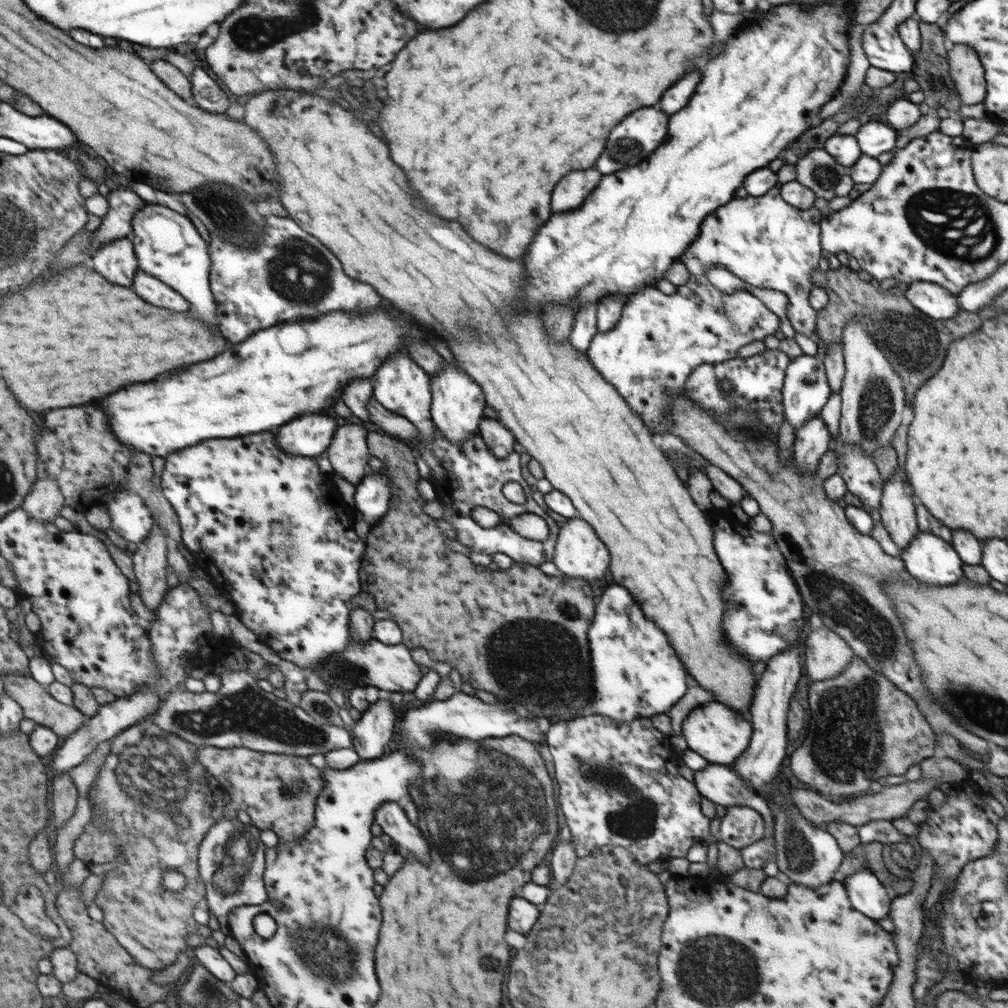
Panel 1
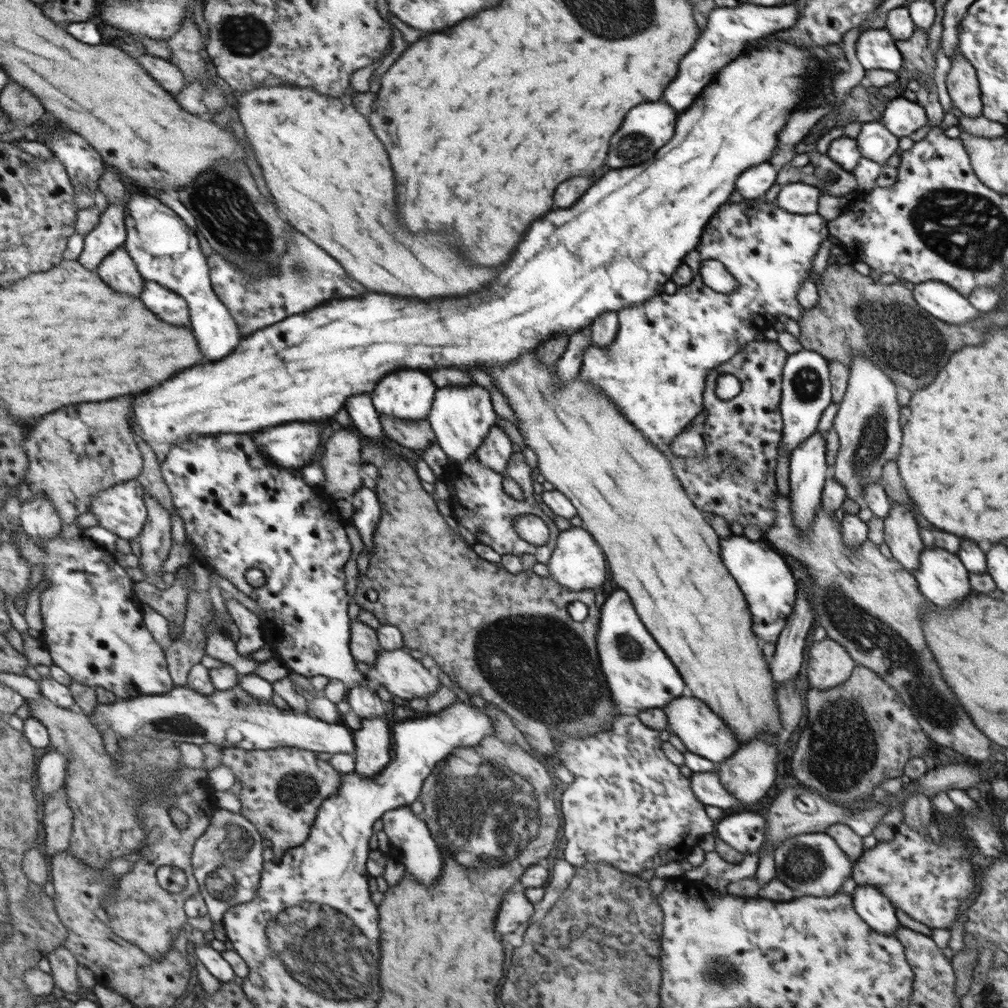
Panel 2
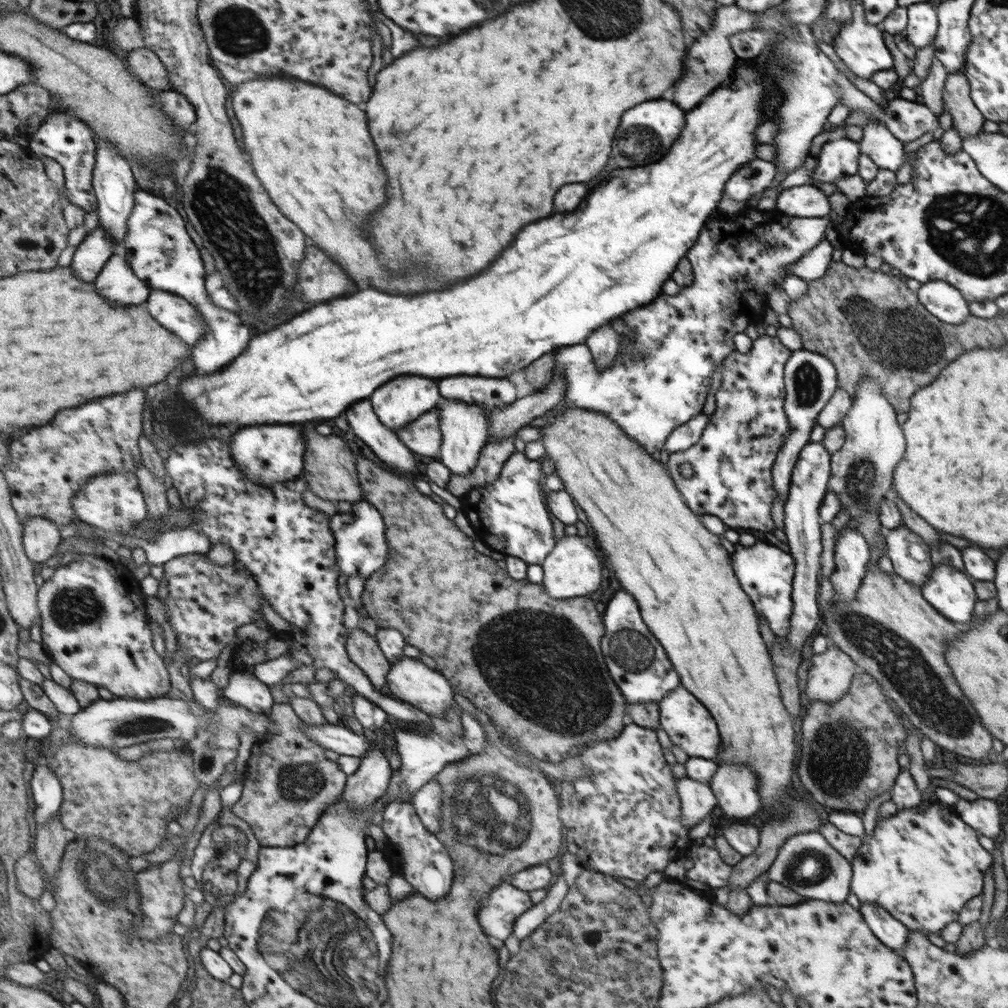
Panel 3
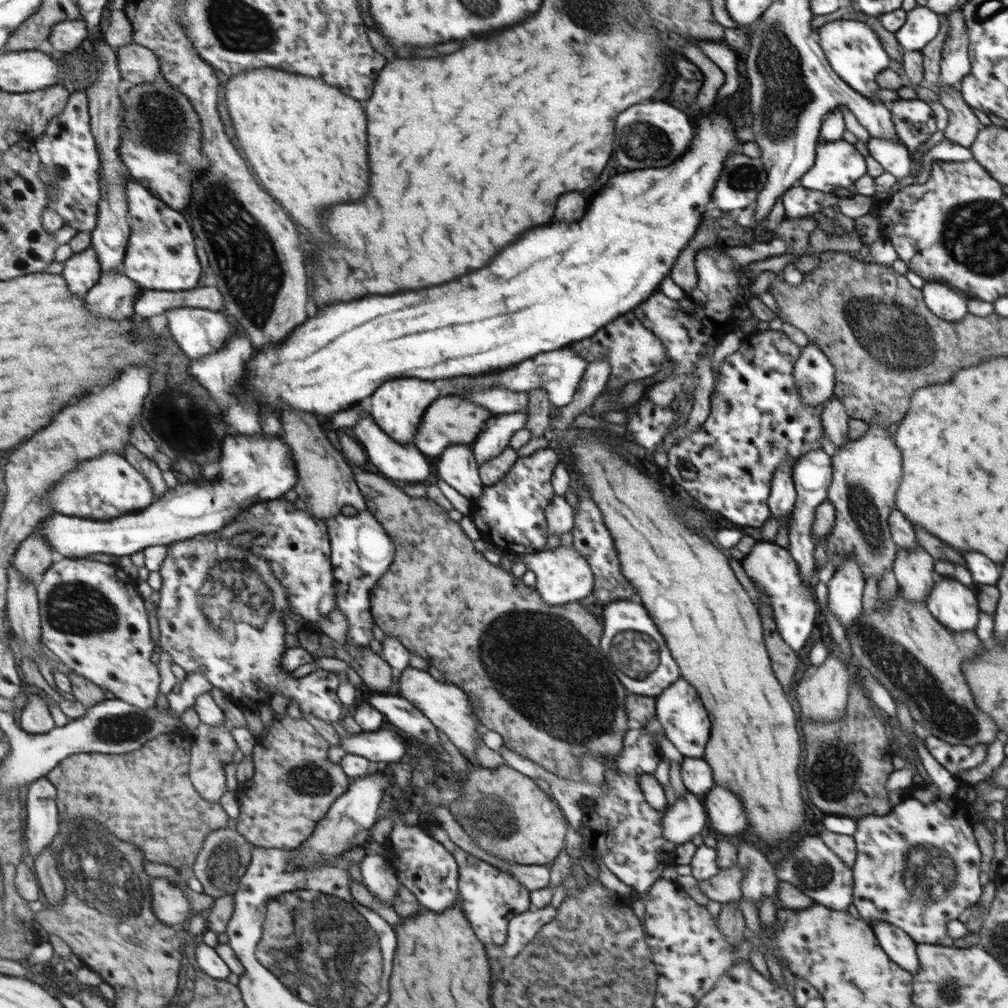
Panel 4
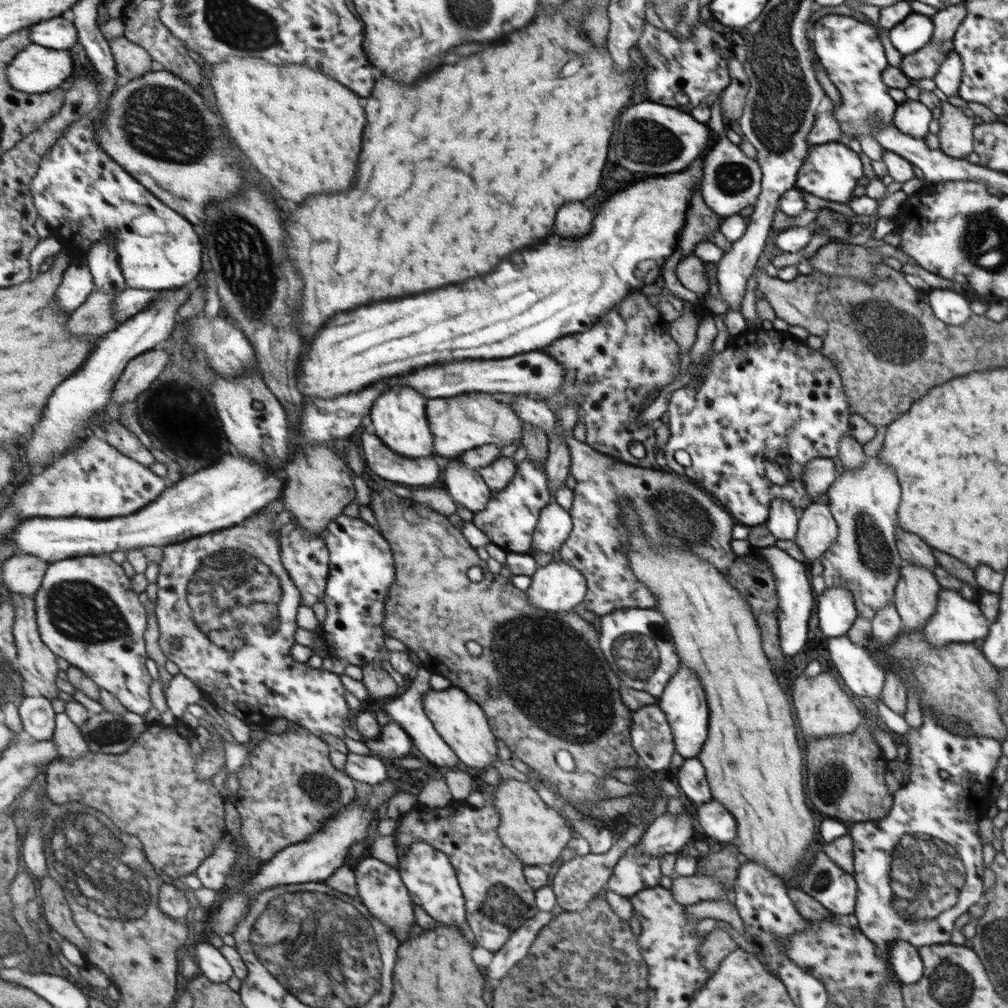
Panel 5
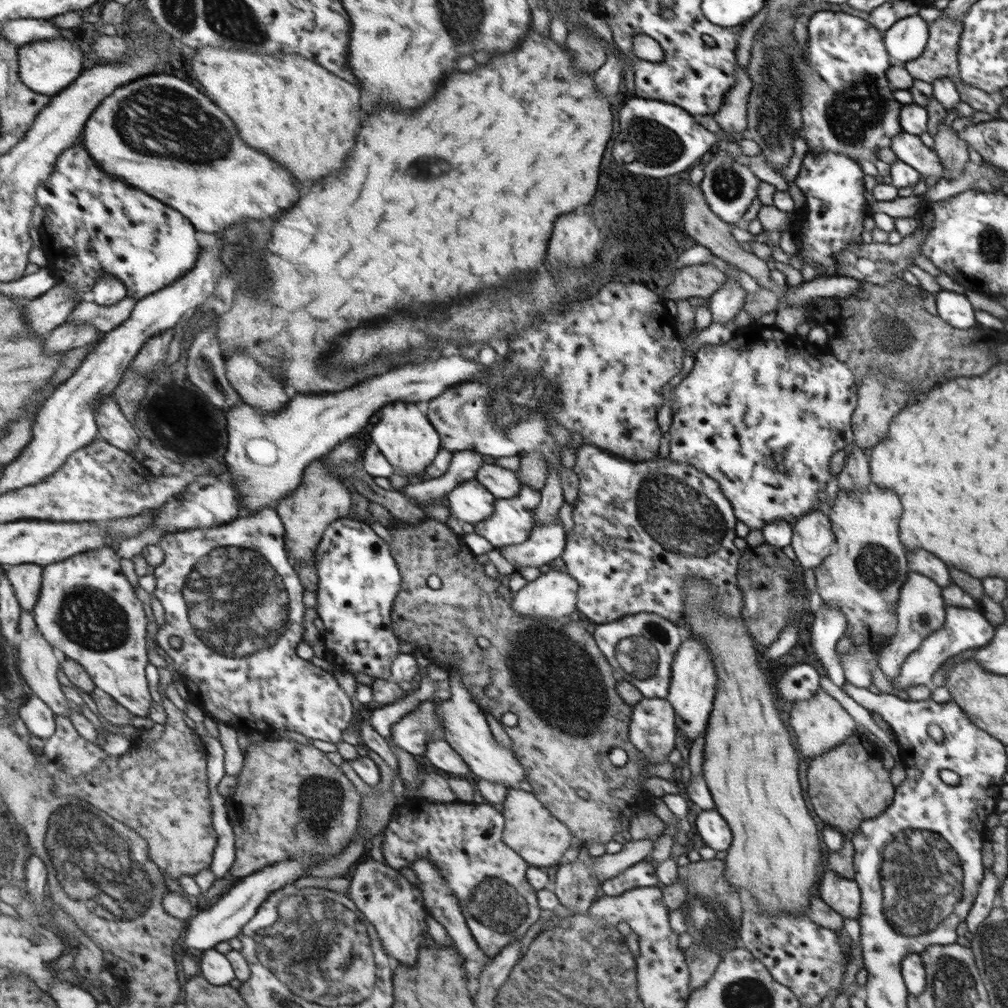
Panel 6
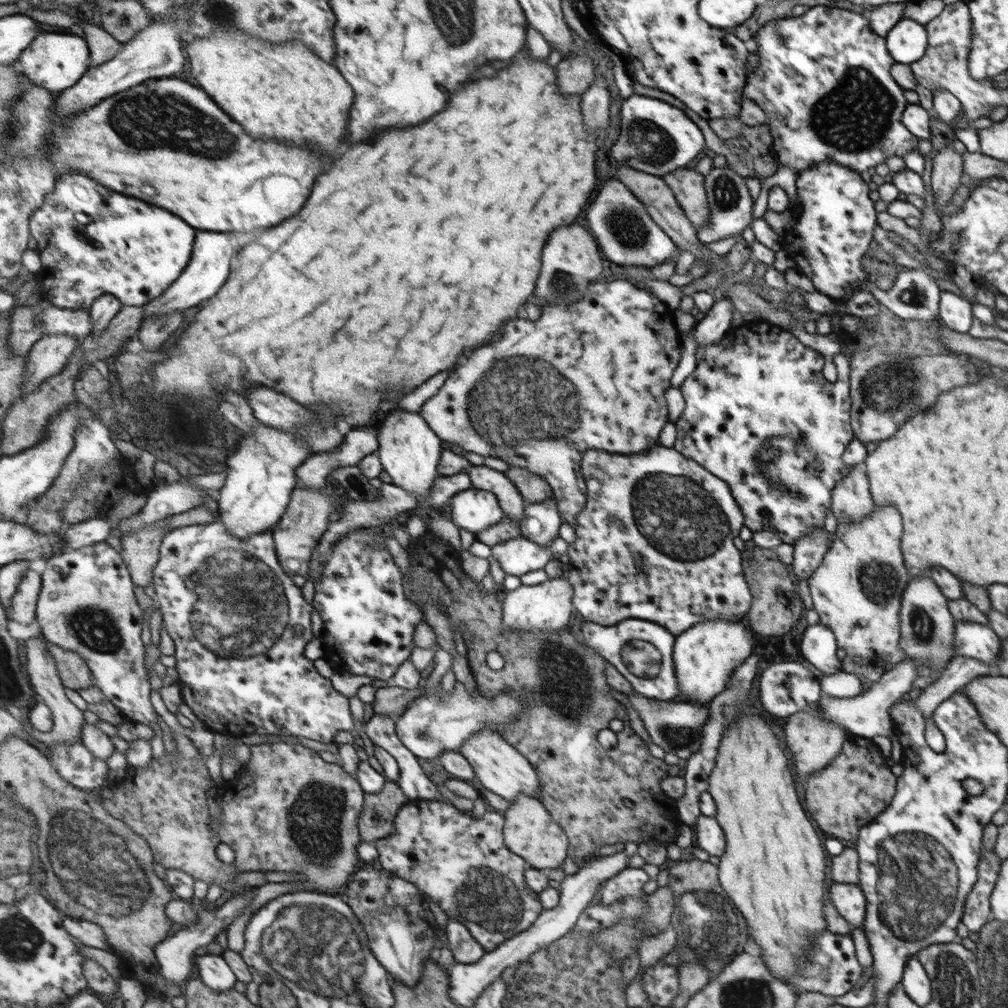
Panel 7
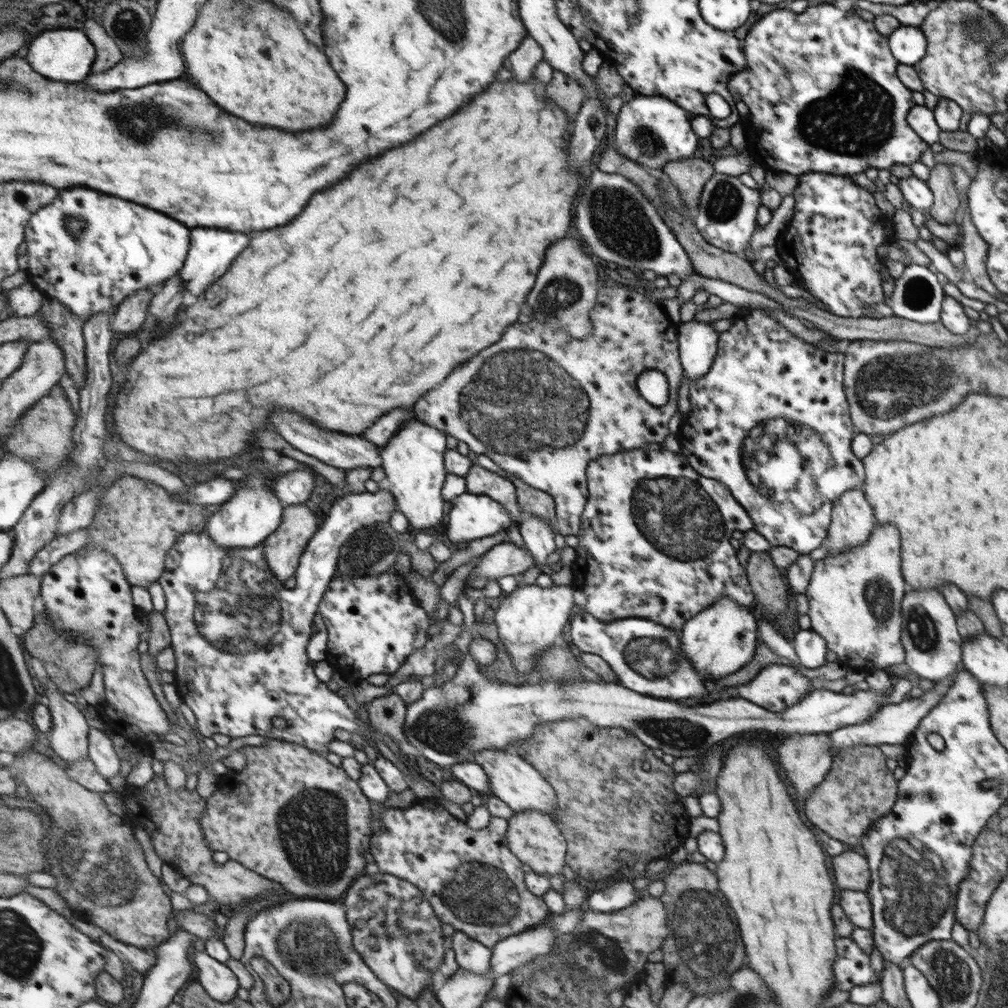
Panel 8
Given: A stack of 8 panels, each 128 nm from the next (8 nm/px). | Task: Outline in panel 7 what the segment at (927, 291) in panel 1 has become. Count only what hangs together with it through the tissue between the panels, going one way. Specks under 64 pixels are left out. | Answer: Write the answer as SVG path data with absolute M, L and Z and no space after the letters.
M942 291L939 302L940 321L952 330L967 333L972 322L970 316L970 302L964 298L952 294L950 291Z

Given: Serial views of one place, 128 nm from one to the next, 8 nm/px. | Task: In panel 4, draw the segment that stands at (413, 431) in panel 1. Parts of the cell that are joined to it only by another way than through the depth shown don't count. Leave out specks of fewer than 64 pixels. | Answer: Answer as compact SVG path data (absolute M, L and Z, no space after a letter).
M456 394L440 395L431 405L418 428L414 445L426 457L440 456L448 446L456 443L474 443L484 432L490 413L484 406L476 405L475 401L462 400Z

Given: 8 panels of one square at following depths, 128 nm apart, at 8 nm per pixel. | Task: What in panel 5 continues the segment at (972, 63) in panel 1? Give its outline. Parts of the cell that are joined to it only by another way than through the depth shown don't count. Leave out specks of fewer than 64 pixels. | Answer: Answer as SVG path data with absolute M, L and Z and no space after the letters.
M944 98L941 109L940 132L937 133L941 152L950 158L967 160L970 152L973 152L973 116Z

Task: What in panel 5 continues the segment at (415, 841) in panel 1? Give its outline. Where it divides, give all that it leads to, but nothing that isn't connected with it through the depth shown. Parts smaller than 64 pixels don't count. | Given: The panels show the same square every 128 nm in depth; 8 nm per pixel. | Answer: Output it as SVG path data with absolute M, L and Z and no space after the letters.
M417 840L410 850L399 854L398 866L398 871L402 873L403 883L411 890L414 904L421 906L438 923L456 926L464 932L464 936L474 940L472 929L468 928L465 899L455 868L444 852L435 849L430 843Z

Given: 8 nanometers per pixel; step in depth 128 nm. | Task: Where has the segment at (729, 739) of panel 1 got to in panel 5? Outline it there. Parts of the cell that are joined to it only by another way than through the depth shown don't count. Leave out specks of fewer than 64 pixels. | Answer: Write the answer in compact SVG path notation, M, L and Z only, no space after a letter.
M684 666L679 668L679 672L676 672L675 677L667 685L667 689L658 697L657 704L665 712L672 729L676 752L685 760L699 755L710 734L710 724L708 724L710 714L706 706L706 696L700 677Z

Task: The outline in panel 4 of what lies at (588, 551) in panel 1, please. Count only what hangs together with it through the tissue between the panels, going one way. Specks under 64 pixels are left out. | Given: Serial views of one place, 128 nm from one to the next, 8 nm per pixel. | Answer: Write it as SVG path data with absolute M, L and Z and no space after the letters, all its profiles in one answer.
M559 545L551 550L540 552L539 555L513 555L510 552L505 554L504 560L508 562L512 558L523 560L528 570L535 572L537 581L534 587L539 591L544 602L552 606L576 602L592 593L595 573L592 572L587 558L583 557L573 546Z

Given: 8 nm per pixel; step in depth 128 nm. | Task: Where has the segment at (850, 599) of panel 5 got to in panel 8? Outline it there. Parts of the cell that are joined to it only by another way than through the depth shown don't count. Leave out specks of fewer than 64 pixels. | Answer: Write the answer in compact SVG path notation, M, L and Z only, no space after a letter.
M811 629L798 631L794 634L792 645L800 662L806 668L818 668L827 664L826 640L820 634L816 634L816 631Z

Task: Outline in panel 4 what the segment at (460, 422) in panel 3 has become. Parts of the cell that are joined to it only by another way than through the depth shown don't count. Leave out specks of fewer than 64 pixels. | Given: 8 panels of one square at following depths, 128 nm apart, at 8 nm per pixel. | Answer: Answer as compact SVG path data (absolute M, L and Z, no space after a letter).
M456 443L452 446L448 446L439 457L440 462L436 465L437 476L445 480L452 488L455 488L460 494L463 494L472 502L478 500L486 487L482 485L482 478L479 474L480 464L476 460L473 444Z

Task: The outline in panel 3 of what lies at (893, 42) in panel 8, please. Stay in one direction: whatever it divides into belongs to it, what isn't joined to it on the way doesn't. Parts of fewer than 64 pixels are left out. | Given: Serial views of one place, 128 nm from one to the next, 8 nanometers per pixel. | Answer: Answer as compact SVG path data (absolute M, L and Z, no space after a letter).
M930 2L907 6L907 39L917 48L930 45L937 35L939 20Z

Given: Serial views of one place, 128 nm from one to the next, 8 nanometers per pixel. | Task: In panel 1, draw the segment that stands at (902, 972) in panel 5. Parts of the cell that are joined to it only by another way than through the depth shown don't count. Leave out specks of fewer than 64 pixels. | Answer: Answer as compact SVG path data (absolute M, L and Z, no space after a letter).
M863 867L850 874L843 883L847 885L852 904L860 912L873 921L890 917L892 898L875 873Z

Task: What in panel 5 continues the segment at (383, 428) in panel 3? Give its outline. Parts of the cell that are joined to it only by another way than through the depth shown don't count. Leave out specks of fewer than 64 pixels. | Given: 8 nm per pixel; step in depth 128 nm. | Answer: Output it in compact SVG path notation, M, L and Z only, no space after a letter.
M366 429L356 436L365 463L380 476L394 483L406 484L414 488L423 488L440 484L442 469L434 457L423 459L406 458L385 445L375 433Z

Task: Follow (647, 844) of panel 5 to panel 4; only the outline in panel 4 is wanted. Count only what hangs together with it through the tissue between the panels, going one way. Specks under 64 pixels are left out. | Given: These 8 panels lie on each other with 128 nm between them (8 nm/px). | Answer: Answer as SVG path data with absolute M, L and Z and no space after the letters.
M684 792L680 798L667 807L663 816L663 837L674 844L690 842L693 836L700 834L708 822L705 807L705 795Z

